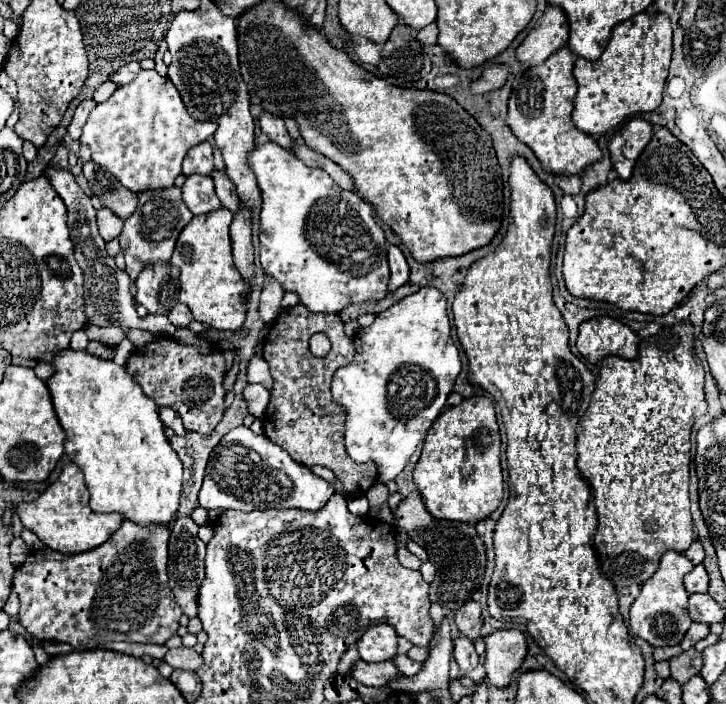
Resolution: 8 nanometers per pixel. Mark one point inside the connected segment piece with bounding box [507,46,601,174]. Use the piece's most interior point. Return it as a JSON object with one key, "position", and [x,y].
{"position":[540,107]}

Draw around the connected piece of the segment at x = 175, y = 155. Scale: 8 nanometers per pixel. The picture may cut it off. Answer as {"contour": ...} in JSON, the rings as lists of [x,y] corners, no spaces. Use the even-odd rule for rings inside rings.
{"contour":[[[141,70],[137,78],[117,88],[111,98],[89,114],[81,140],[93,152],[93,162],[109,170],[131,192],[169,188],[181,172],[187,150],[215,134],[215,124],[193,120],[169,78]]]}

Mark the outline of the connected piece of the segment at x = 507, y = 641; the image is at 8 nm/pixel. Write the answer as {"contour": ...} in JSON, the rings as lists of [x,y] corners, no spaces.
{"contour":[[[517,628],[495,630],[487,638],[483,638],[483,642],[487,646],[487,682],[499,688],[507,688],[511,684],[513,672],[519,670],[527,656],[525,634]]]}

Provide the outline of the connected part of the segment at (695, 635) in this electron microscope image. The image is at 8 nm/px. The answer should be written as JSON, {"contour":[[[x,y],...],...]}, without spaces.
{"contour":[[[691,624],[691,628],[689,628],[689,632],[685,634],[685,638],[683,638],[683,642],[681,642],[681,648],[683,650],[689,650],[689,648],[693,648],[699,640],[703,640],[705,636],[709,634],[709,626],[707,624]]]}

